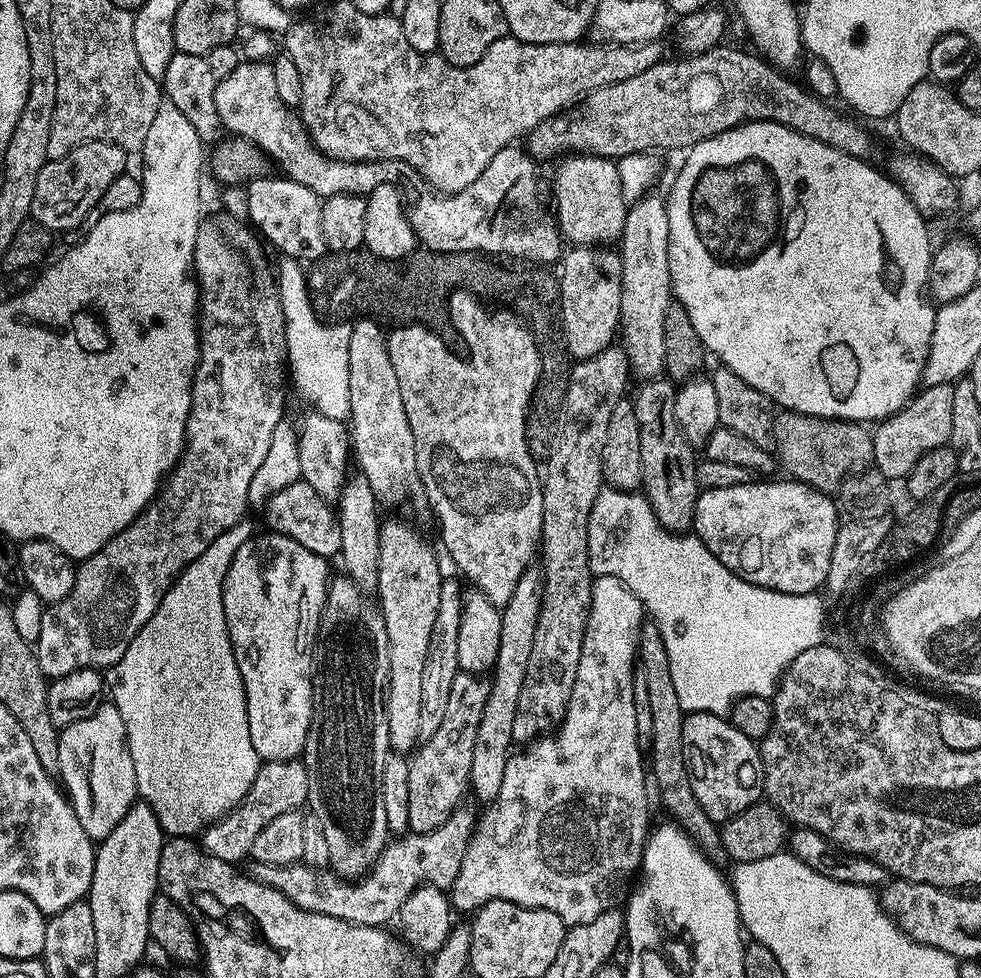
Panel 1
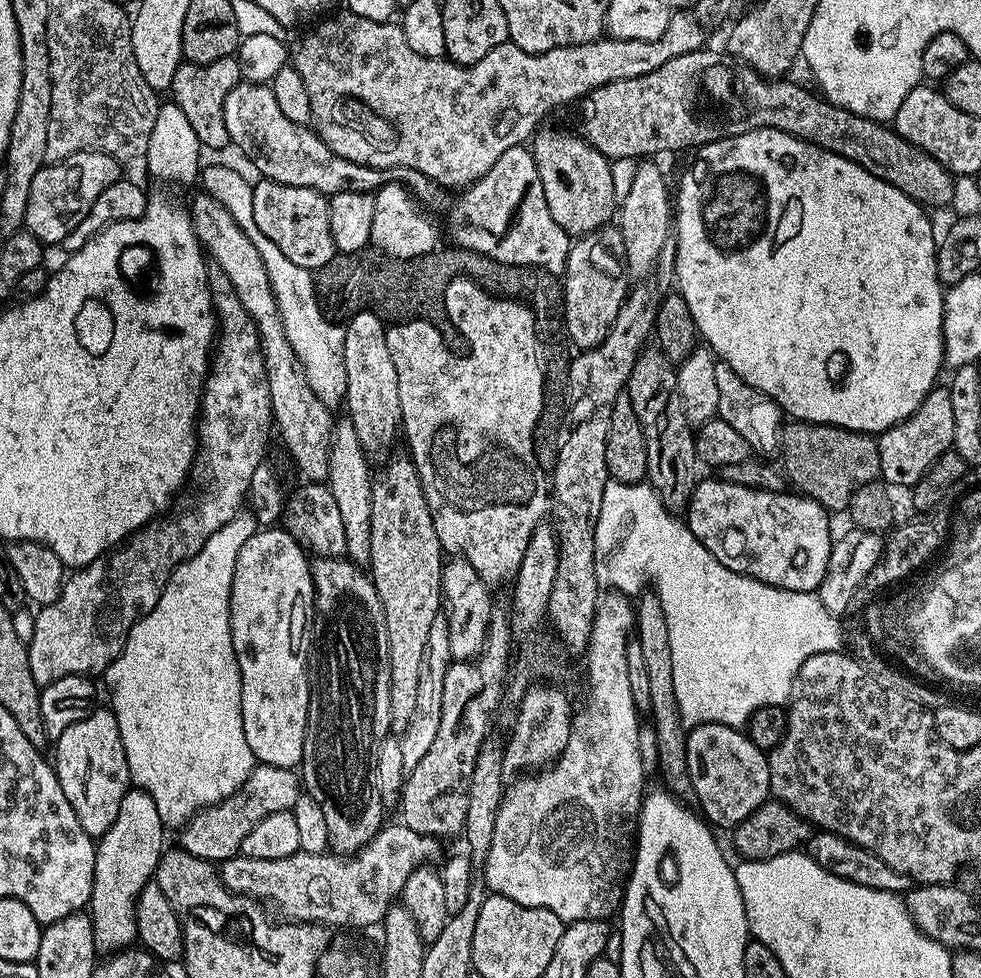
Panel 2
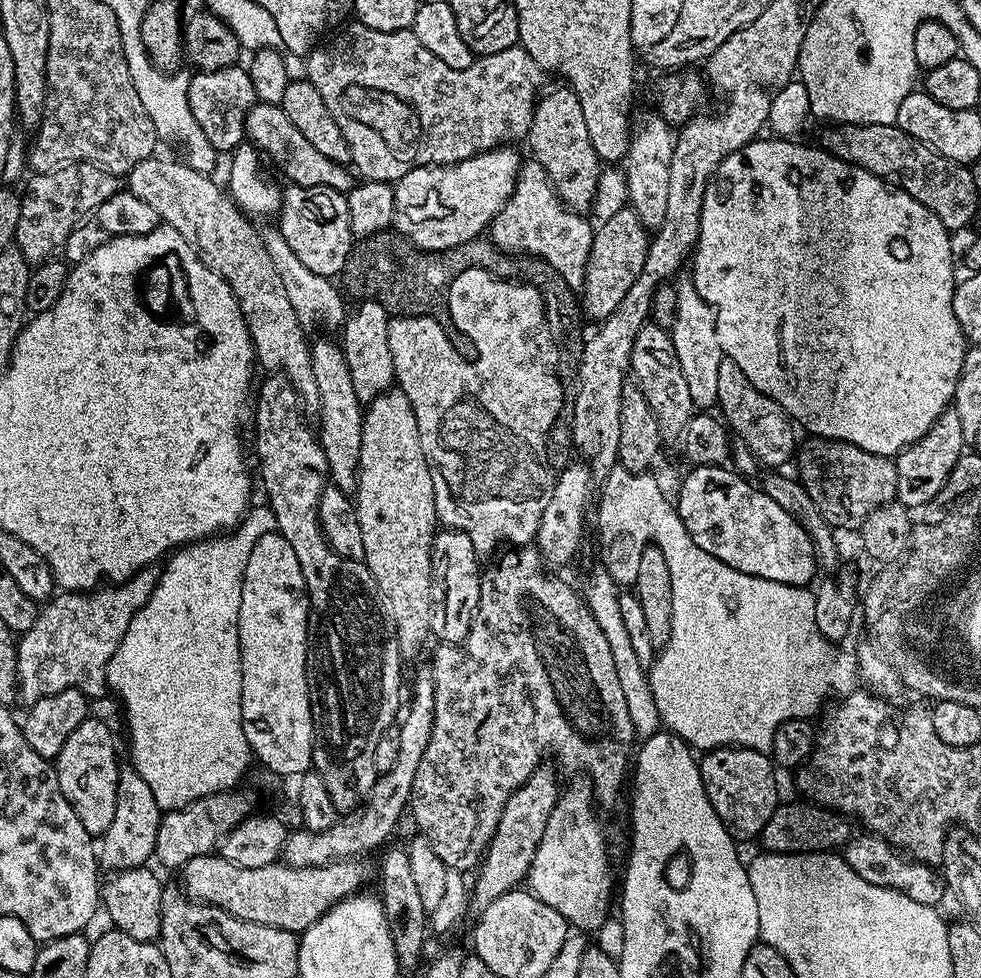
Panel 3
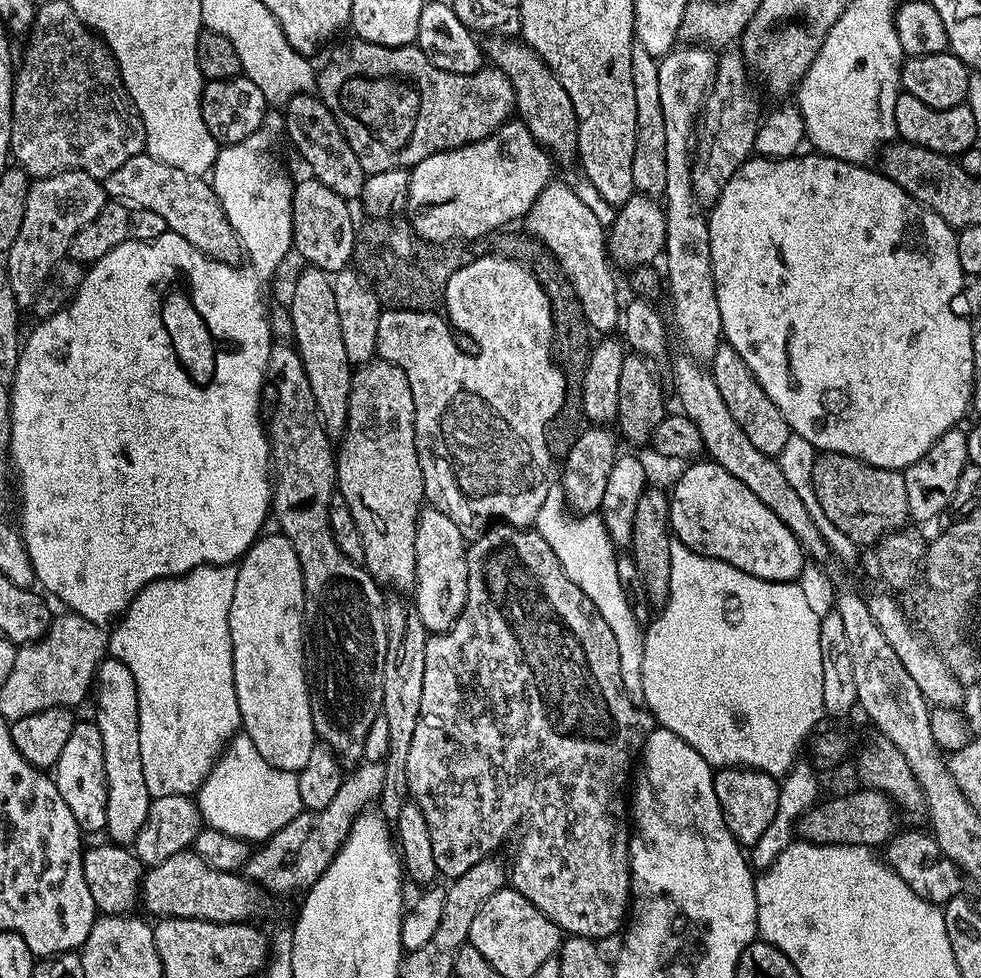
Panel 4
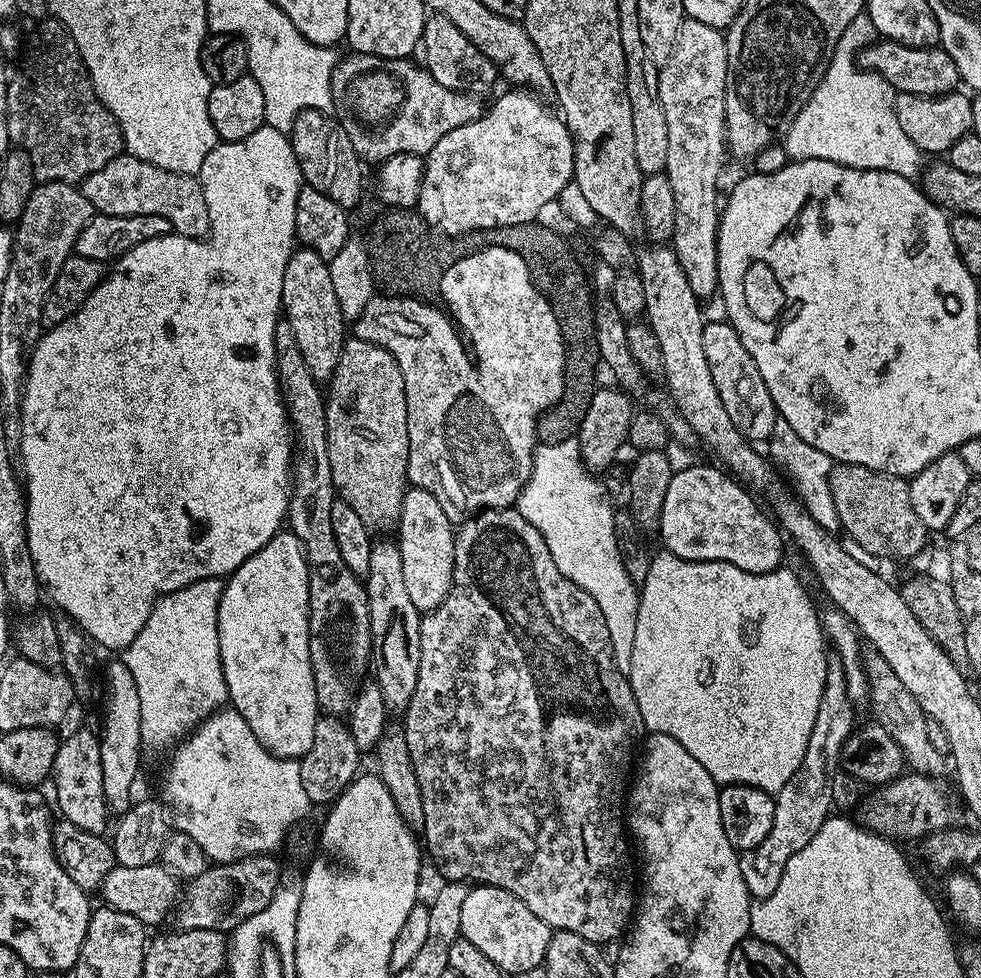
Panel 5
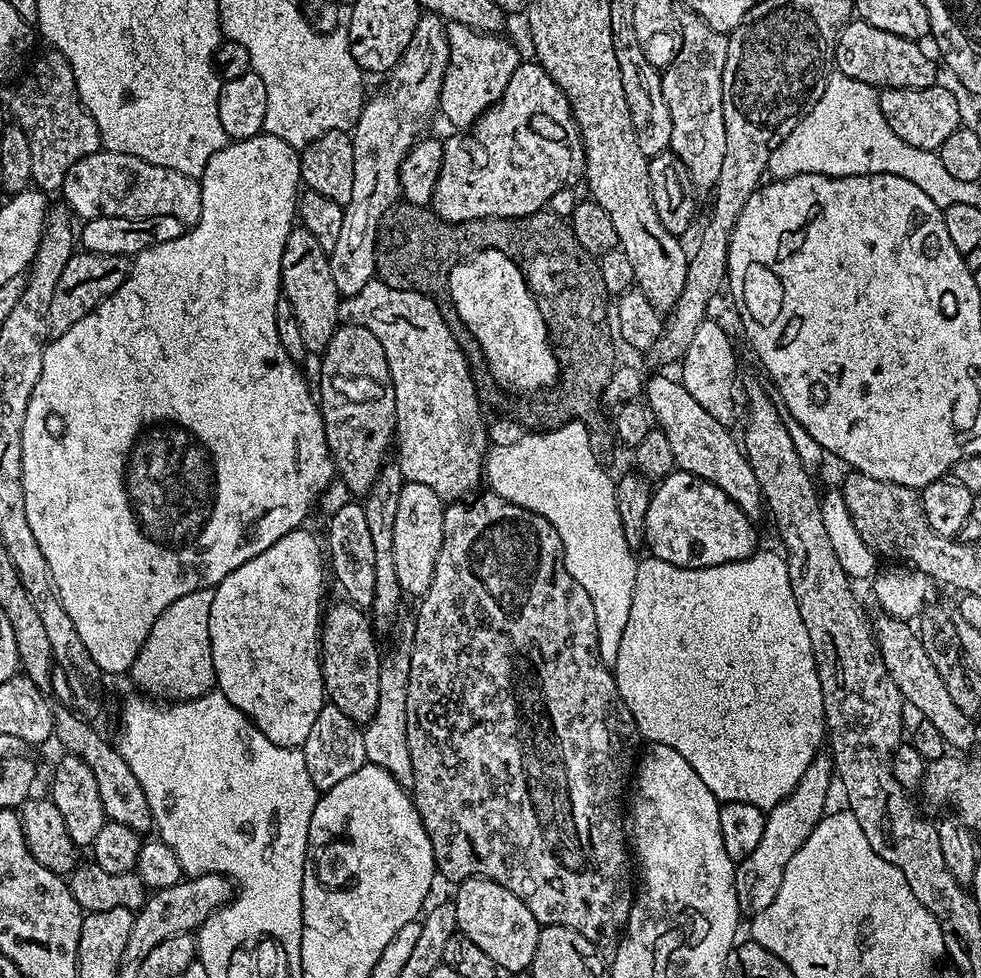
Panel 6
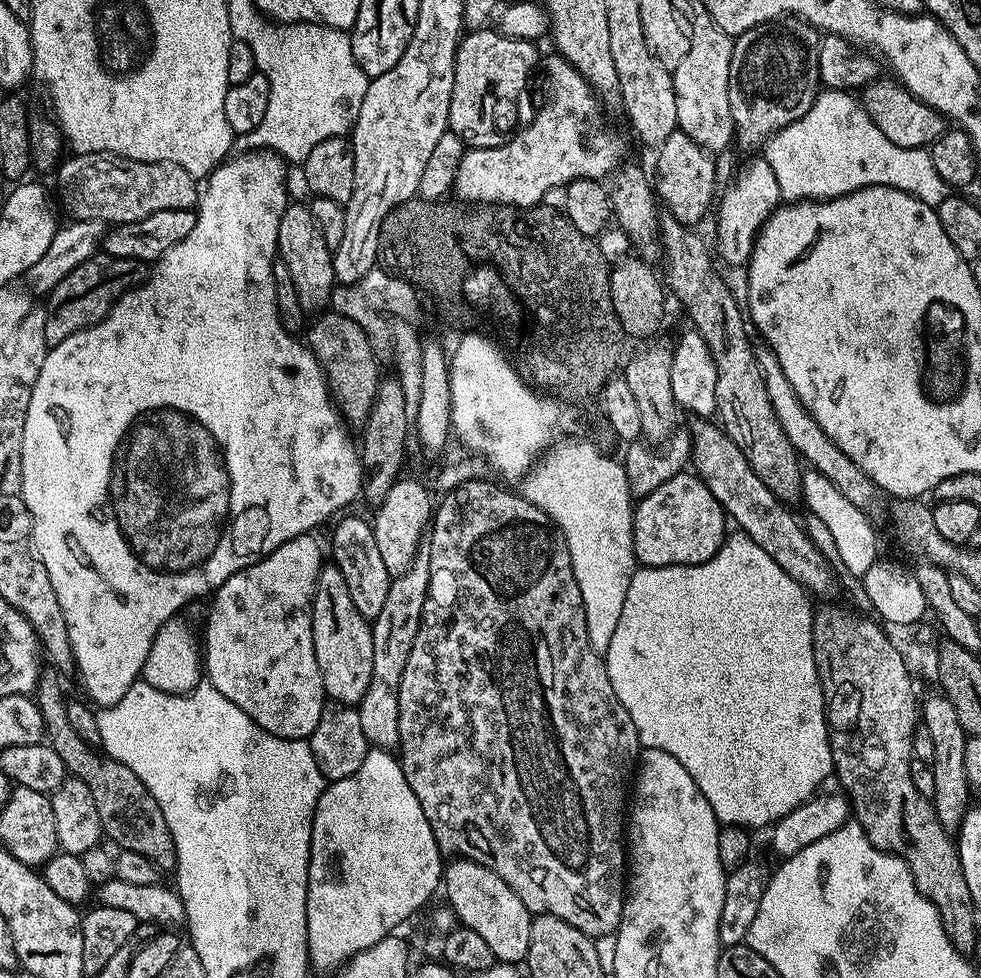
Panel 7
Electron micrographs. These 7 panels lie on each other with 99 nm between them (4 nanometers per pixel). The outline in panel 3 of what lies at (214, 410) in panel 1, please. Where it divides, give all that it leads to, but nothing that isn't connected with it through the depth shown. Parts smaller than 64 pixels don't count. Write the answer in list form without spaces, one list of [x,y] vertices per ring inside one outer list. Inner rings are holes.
[[[149,566],[134,573],[129,580],[111,586],[53,595],[41,607],[34,626],[22,633],[16,645],[19,699],[31,706],[38,698],[67,688],[82,690],[89,698],[106,692],[110,658],[118,650],[126,626],[130,626],[130,618],[150,598],[157,575],[157,569]]]

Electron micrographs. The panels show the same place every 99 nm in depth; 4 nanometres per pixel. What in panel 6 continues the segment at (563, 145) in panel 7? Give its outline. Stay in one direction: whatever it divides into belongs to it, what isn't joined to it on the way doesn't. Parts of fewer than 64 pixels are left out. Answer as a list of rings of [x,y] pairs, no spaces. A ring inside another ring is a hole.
[[[521,62],[504,96],[467,130],[444,140],[442,170],[431,209],[452,224],[482,218],[529,216],[548,204],[571,180],[584,175],[584,143],[566,94],[538,62]]]

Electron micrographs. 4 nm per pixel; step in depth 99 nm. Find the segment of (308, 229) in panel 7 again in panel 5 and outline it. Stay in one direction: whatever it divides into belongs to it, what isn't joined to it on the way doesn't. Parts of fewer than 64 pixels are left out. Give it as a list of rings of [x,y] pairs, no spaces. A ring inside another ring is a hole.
[[[297,247],[282,274],[280,303],[283,319],[288,320],[290,330],[294,330],[294,338],[306,358],[306,366],[310,366],[310,374],[314,374],[318,382],[331,380],[338,366],[338,358],[342,358],[346,321],[334,294],[334,282],[330,282],[328,260],[314,250]]]

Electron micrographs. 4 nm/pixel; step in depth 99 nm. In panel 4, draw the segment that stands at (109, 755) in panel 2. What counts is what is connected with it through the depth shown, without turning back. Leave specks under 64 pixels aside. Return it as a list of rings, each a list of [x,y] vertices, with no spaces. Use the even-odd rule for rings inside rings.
[[[77,722],[74,730],[70,730],[70,738],[66,742],[62,754],[58,754],[58,762],[54,769],[54,779],[58,786],[58,794],[62,794],[66,806],[70,806],[70,814],[74,814],[74,822],[78,822],[81,833],[103,833],[108,827],[106,822],[106,758],[102,758],[102,734],[95,722]],[[68,770],[74,772],[74,782],[68,784]]]

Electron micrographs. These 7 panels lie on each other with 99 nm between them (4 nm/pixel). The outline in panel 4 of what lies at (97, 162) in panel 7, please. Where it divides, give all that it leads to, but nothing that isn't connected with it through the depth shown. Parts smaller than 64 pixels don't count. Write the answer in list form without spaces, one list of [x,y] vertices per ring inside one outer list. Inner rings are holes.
[[[141,154],[118,166],[118,170],[114,170],[114,174],[107,176],[102,183],[109,201],[131,208],[154,210],[154,214],[159,214],[166,221],[168,231],[186,238],[190,246],[205,256],[223,260],[225,264],[236,264],[242,256],[237,229],[232,229],[217,189],[211,188],[208,182],[203,176],[185,174],[174,166],[166,166],[166,162],[158,162],[153,156]]]

